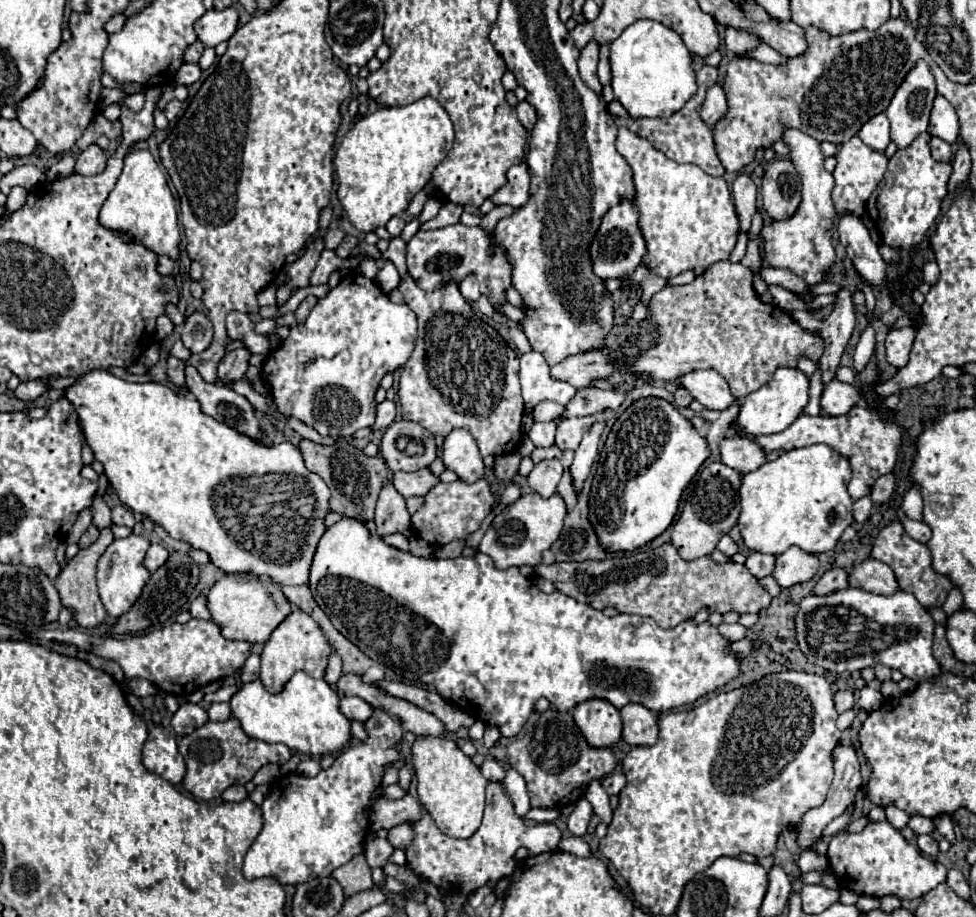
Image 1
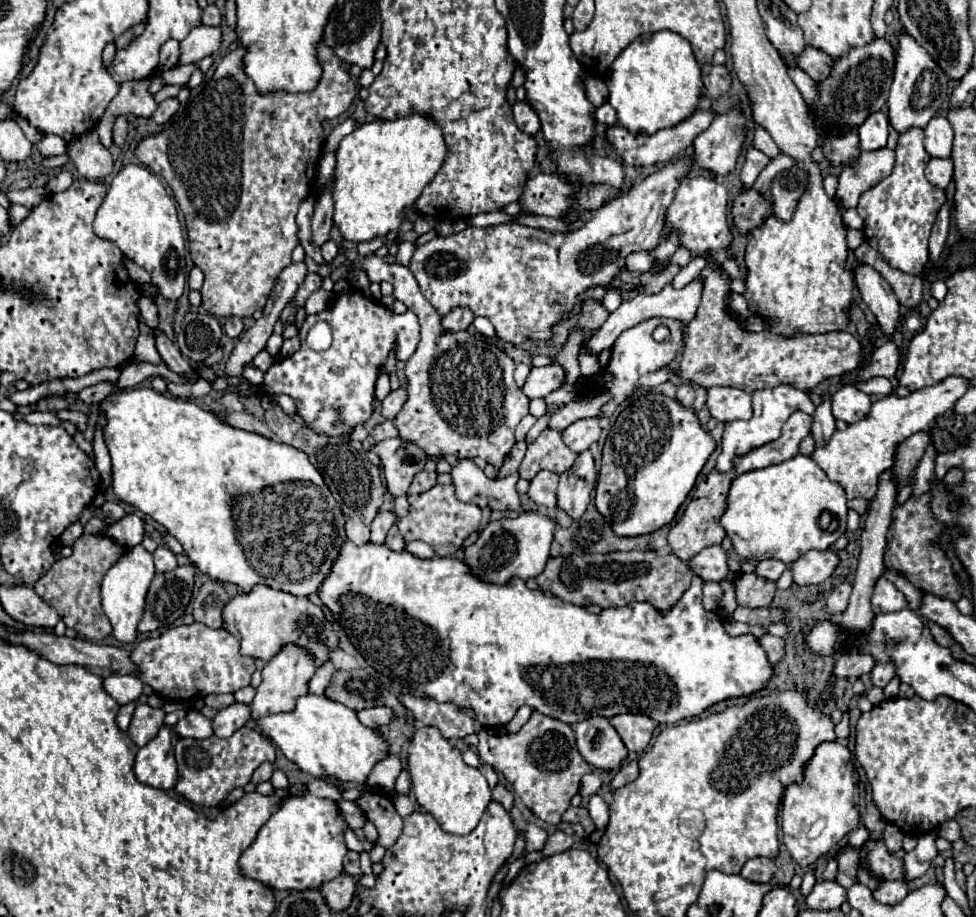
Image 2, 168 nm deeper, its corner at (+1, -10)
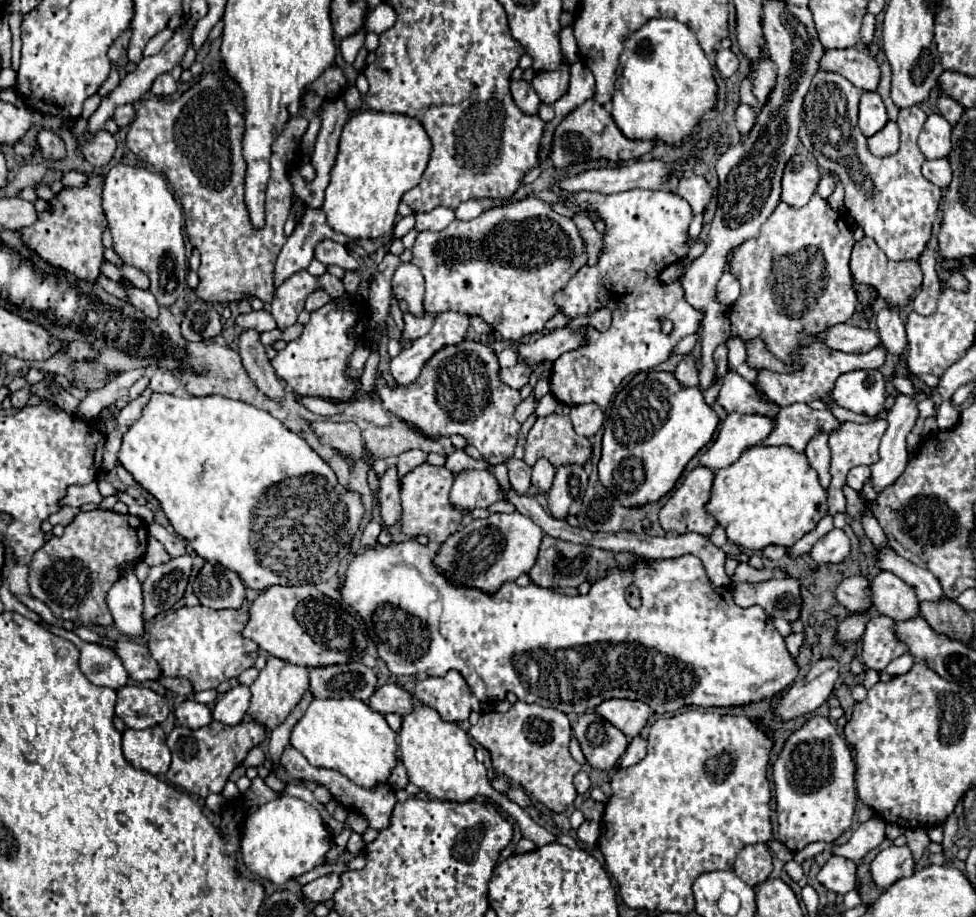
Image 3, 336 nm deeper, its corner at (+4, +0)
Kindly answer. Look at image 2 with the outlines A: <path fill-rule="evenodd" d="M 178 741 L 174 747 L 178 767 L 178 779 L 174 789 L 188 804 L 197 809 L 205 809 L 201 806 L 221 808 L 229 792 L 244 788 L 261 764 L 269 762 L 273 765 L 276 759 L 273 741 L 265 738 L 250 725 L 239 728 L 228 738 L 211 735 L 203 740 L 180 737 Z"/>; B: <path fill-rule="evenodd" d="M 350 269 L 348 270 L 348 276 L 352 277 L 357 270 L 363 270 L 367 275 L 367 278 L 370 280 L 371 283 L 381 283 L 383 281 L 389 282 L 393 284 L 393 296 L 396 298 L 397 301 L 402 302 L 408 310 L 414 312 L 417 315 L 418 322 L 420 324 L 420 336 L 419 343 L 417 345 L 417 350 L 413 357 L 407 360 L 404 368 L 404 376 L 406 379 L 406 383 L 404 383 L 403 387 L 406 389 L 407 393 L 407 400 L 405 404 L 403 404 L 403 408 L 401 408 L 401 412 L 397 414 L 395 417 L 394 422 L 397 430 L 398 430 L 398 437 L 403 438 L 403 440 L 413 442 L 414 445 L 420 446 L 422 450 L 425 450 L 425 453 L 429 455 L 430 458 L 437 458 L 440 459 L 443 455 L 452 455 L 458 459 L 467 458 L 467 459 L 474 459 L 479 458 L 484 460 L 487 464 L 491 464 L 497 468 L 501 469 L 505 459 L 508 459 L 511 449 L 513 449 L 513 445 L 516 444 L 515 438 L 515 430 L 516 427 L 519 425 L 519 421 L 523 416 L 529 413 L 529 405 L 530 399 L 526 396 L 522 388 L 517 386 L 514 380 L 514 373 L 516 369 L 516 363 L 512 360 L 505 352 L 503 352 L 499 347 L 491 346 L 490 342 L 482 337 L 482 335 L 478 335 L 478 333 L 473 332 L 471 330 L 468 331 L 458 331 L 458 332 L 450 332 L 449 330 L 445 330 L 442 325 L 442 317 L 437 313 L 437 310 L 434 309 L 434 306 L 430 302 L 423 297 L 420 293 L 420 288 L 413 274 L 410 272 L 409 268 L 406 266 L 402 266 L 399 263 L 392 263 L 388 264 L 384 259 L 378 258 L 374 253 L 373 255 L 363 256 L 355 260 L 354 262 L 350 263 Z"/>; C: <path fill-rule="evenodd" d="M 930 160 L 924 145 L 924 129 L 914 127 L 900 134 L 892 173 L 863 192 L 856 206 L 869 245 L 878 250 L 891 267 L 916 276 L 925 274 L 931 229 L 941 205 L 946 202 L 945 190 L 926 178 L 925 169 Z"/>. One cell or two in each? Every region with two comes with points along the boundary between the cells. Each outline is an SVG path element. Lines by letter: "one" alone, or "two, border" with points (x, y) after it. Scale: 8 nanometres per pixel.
A: one
B: one
C: one

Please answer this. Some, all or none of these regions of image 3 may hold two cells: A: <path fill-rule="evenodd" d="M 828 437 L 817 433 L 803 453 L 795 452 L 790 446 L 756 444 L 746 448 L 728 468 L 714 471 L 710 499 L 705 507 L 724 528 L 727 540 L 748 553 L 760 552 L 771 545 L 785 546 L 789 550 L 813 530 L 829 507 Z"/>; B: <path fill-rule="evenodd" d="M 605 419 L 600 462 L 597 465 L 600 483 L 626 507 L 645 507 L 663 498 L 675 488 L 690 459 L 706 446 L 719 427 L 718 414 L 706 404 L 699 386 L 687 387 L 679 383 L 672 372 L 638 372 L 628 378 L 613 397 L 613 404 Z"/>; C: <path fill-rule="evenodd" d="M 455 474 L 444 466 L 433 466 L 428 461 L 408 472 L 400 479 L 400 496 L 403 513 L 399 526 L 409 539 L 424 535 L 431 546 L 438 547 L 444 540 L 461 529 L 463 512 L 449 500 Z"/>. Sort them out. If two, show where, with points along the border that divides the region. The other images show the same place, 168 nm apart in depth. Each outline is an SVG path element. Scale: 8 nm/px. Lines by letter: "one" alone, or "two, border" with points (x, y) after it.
A: two, border (803, 452), (807, 463), (817, 473), (817, 479), (826, 489)
B: one
C: one

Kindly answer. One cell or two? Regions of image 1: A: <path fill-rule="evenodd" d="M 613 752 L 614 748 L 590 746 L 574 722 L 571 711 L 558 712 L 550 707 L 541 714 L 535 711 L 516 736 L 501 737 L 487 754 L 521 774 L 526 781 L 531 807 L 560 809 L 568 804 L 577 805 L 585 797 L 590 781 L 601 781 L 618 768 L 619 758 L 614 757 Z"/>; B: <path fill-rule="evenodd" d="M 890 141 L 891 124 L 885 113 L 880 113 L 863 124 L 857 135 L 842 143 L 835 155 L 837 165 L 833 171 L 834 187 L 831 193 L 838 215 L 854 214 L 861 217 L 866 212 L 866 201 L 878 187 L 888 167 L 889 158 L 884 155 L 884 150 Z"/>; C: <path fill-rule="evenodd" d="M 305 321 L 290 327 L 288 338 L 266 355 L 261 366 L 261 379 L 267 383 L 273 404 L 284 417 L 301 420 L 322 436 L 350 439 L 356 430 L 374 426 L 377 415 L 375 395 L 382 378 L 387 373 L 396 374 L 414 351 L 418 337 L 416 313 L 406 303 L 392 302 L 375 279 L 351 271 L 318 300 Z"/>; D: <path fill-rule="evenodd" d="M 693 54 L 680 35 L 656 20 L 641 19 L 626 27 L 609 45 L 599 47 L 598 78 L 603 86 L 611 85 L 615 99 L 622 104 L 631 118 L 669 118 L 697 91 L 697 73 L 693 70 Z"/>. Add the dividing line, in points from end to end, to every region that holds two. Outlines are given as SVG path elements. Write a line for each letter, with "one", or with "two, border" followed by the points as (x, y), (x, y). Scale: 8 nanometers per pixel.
A: one
B: two, border (857, 134), (865, 143), (883, 152)
C: one
D: two, border (609, 45), (608, 60), (611, 84)

